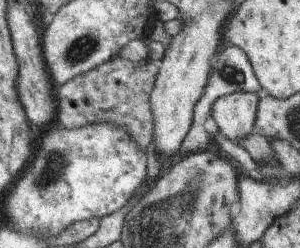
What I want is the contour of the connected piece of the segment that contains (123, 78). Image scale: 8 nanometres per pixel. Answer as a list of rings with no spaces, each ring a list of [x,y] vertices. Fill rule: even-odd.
[[[116,56],[111,61],[99,65],[96,69],[82,74],[78,78],[56,89],[57,97],[57,119],[65,128],[79,128],[94,122],[112,120],[122,124],[131,136],[147,151],[147,147],[155,139],[155,117],[151,113],[151,93],[155,89],[160,64],[148,58],[137,62],[120,59]]]

